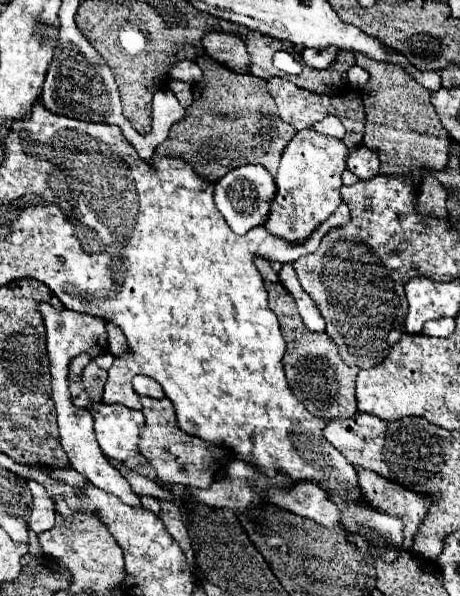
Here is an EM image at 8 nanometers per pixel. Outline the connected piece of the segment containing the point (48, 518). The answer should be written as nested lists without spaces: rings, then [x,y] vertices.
[[[27,480],[29,490],[33,494],[33,512],[29,516],[29,526],[35,534],[41,534],[55,524],[55,510],[53,510],[53,500],[49,498],[47,490],[33,480]]]

